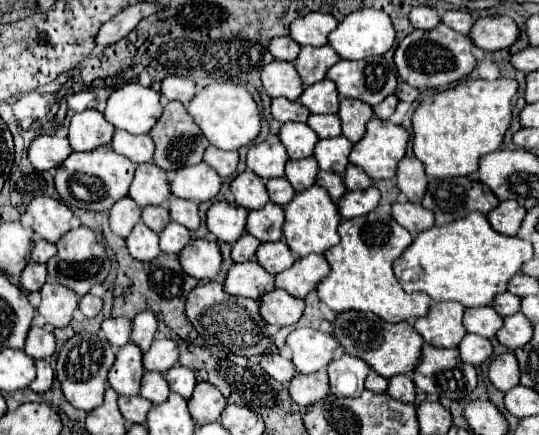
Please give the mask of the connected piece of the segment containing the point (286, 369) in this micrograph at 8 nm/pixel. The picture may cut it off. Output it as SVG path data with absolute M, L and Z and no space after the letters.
M263 354L261 356L261 366L271 378L275 378L277 382L283 382L283 384L287 384L297 372L295 366L291 364L291 360L287 360L279 354Z

